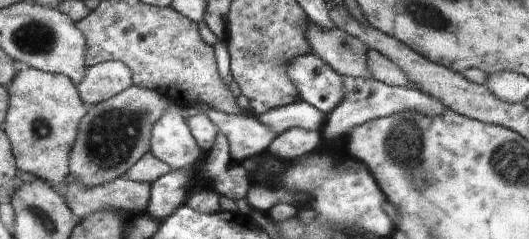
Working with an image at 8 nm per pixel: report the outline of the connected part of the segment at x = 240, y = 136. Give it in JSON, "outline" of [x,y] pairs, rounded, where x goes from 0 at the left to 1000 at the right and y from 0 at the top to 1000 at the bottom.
{"outline":[[[367,439],[344,452],[344,481],[355,506],[359,485],[382,464],[427,569],[440,682],[456,682],[499,644],[524,573],[524,561],[478,473],[442,481]]]}

